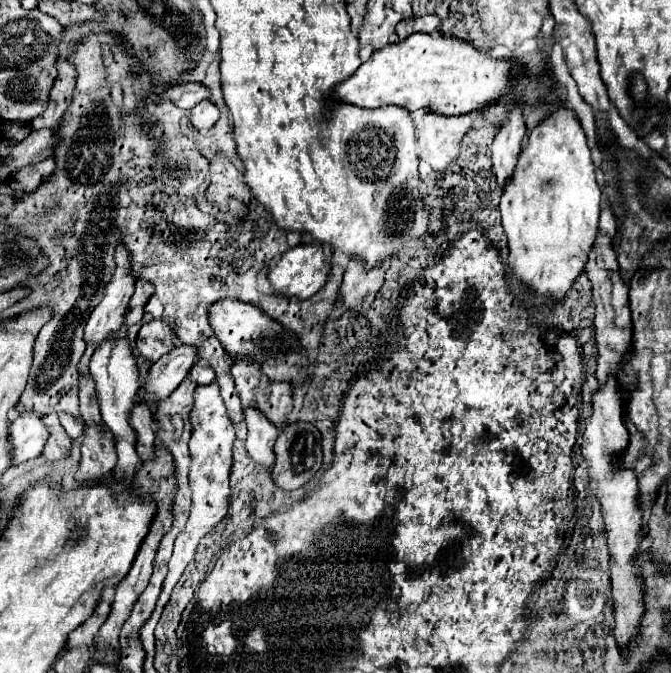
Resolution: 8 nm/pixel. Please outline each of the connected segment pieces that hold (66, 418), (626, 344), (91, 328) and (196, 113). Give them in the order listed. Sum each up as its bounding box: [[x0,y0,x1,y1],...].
[[59,413,83,439],[587,235,631,383],[85,247,135,347],[191,99,221,131]]

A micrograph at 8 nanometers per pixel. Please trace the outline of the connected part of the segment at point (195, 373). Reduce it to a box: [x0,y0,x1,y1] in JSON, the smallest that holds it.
[189,359,215,385]

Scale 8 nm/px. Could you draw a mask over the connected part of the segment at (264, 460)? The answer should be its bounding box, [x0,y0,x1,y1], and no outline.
[245,409,279,471]

